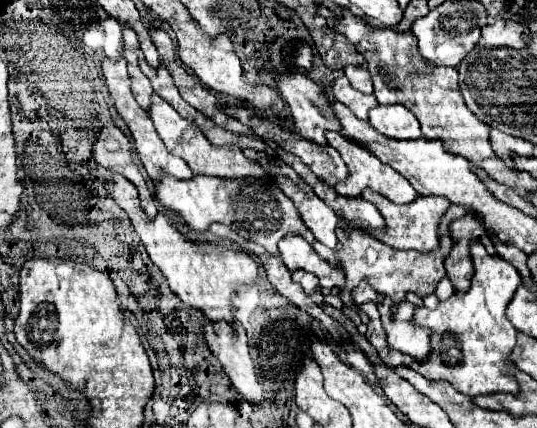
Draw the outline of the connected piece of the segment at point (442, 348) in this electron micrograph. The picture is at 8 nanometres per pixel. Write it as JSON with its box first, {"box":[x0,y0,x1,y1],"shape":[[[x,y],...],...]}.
{"box":[357,242,521,396],"shape":[[[471,242],[471,258],[475,266],[475,276],[467,292],[455,292],[449,300],[439,302],[435,310],[427,310],[425,306],[415,308],[413,324],[431,330],[431,352],[425,362],[417,362],[415,358],[409,358],[399,350],[389,350],[385,342],[385,330],[373,302],[357,306],[371,320],[367,324],[369,330],[365,336],[389,368],[413,368],[429,380],[447,380],[457,386],[457,390],[469,396],[495,392],[519,394],[517,380],[509,374],[509,368],[513,368],[511,352],[517,342],[517,328],[507,320],[505,310],[521,284],[521,276],[517,268],[513,268],[509,262],[501,260],[499,256],[489,256],[481,242]]]}

